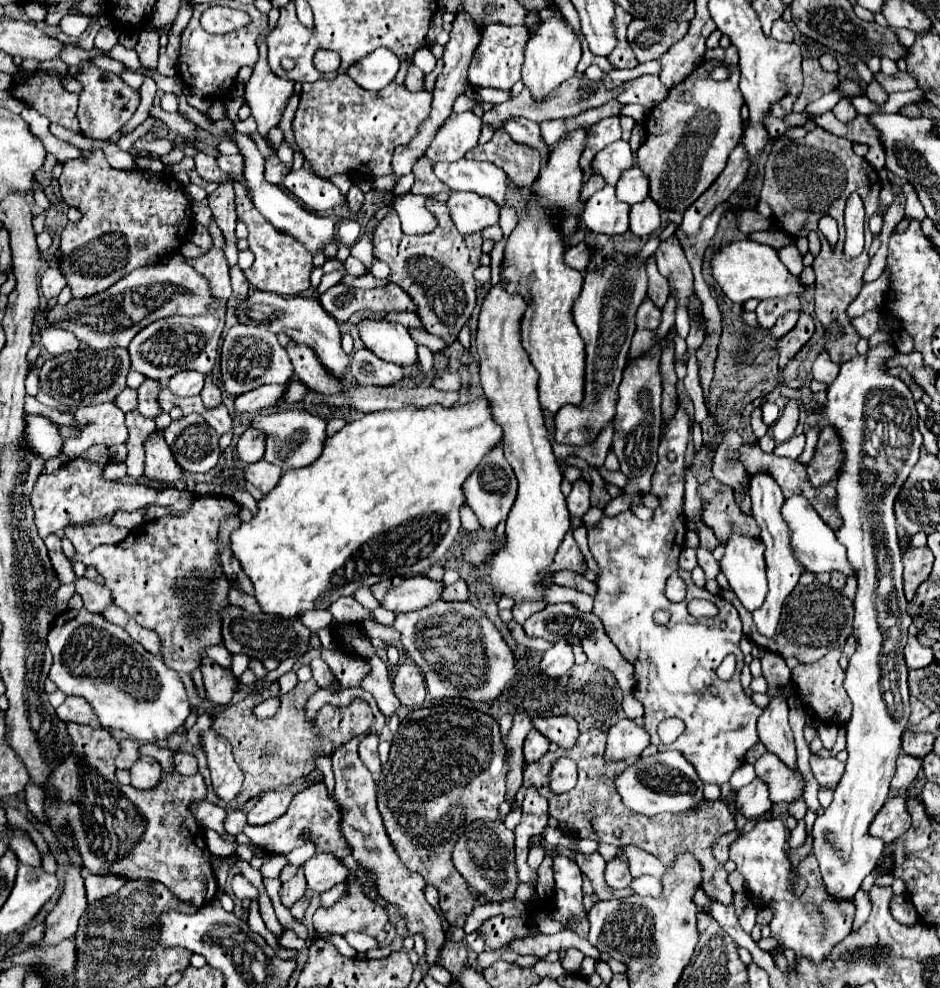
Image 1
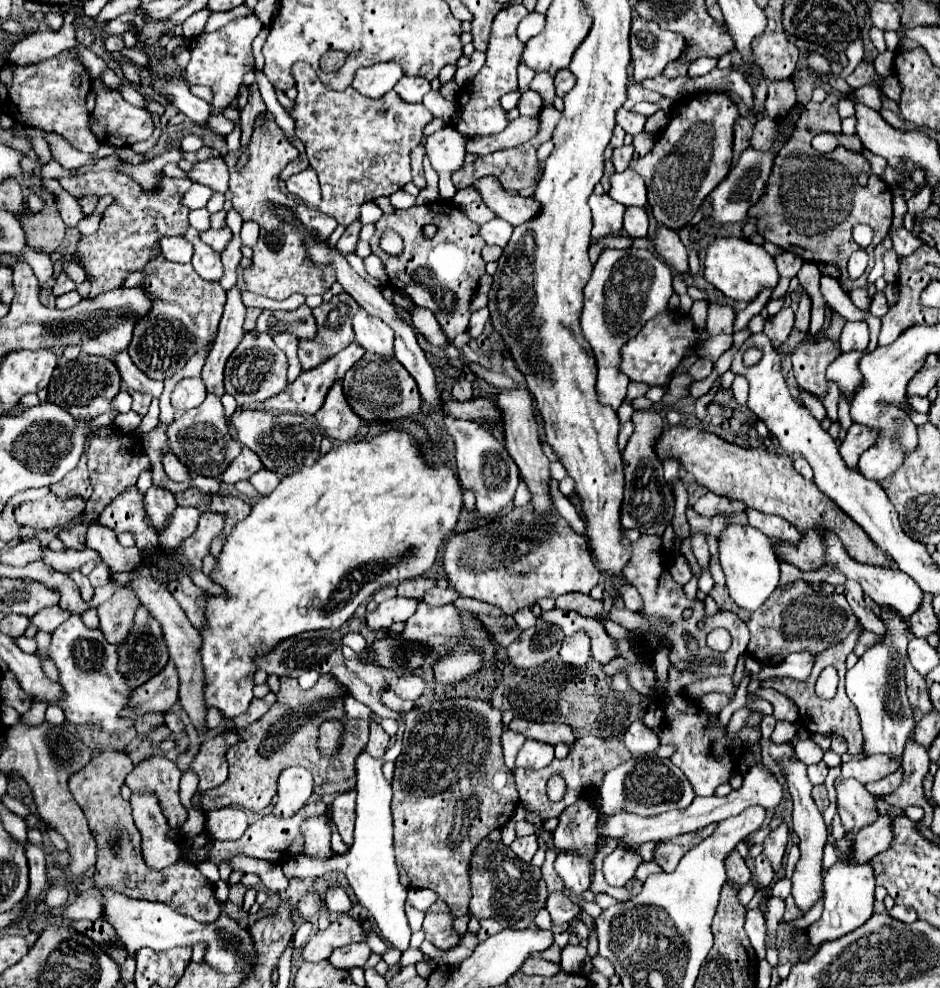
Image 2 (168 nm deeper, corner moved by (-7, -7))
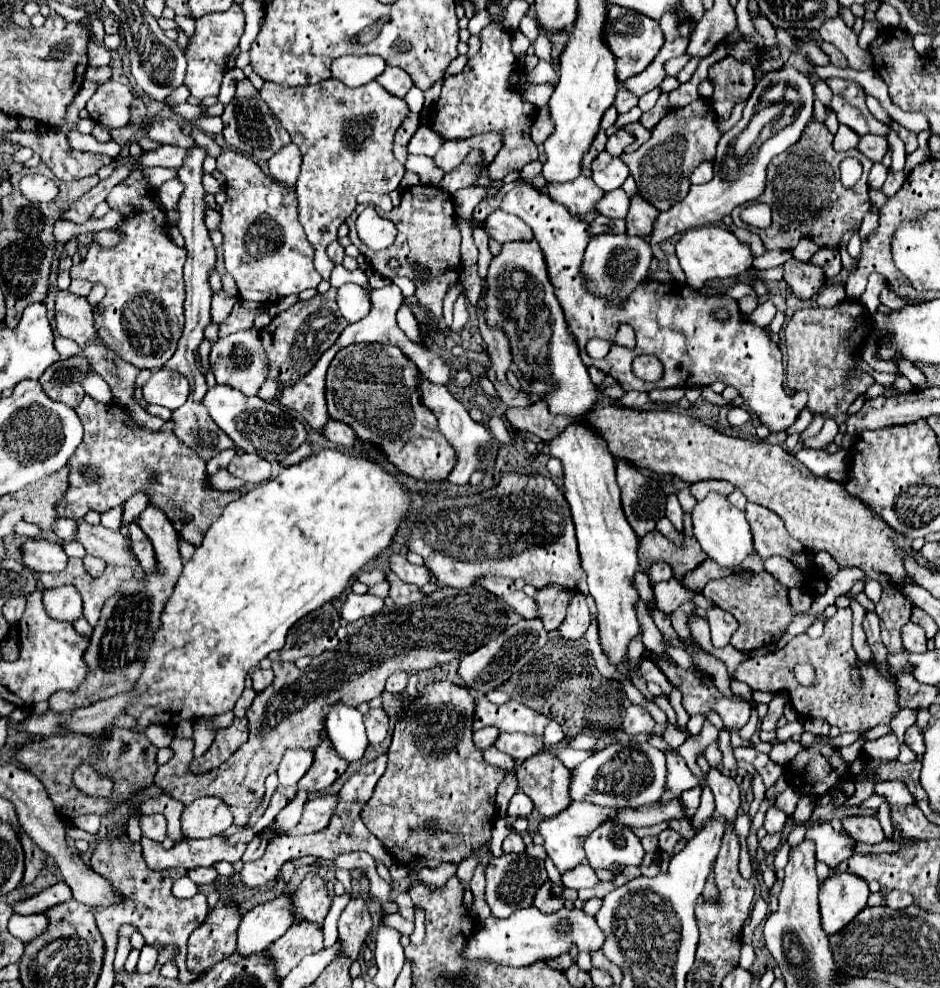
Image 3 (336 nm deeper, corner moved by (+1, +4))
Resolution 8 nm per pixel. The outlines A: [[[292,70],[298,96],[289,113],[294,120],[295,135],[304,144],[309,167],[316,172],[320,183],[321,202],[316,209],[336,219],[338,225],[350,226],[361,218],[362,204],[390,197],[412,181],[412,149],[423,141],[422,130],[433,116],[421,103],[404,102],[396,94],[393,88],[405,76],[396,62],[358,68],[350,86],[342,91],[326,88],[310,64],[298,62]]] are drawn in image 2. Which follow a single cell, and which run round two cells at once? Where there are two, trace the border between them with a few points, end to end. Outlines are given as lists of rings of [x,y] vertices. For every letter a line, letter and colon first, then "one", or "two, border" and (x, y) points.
A: two, border (349, 86), (364, 96), (373, 98), (379, 97), (386, 91), (393, 89)

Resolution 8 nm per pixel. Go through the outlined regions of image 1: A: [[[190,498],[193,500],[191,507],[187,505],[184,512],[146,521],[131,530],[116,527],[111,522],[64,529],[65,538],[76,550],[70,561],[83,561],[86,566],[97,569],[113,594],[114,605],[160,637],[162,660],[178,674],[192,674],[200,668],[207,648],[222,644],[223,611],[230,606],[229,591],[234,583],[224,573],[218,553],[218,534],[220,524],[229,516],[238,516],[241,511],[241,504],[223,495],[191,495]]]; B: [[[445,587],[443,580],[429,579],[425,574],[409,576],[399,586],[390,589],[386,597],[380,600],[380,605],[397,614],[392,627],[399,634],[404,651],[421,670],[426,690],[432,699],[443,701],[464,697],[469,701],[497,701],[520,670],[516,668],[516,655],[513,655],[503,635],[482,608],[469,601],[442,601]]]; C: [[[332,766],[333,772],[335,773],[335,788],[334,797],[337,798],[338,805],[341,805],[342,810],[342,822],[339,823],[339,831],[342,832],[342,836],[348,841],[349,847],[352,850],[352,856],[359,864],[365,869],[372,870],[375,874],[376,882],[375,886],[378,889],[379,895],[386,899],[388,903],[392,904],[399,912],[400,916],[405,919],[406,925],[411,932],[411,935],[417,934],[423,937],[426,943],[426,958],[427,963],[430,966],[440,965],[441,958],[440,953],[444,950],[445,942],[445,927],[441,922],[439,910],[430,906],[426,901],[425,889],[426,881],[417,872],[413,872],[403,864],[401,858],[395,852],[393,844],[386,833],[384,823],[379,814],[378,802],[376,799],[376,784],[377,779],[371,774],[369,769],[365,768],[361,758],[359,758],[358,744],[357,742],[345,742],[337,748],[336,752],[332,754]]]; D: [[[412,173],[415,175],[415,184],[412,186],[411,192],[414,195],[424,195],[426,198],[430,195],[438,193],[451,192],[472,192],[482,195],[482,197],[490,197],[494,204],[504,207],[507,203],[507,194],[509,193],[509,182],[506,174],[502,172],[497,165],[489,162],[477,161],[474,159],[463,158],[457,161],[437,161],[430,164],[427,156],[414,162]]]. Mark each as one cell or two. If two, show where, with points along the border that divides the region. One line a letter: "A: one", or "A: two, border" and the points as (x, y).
A: two, border (129, 530), (118, 542), (98, 544), (86, 553), (76, 553)
B: two, border (440, 600), (435, 600), (422, 608), (397, 614)
C: one
D: two, border (432, 164), (431, 169), (434, 174), (452, 191)

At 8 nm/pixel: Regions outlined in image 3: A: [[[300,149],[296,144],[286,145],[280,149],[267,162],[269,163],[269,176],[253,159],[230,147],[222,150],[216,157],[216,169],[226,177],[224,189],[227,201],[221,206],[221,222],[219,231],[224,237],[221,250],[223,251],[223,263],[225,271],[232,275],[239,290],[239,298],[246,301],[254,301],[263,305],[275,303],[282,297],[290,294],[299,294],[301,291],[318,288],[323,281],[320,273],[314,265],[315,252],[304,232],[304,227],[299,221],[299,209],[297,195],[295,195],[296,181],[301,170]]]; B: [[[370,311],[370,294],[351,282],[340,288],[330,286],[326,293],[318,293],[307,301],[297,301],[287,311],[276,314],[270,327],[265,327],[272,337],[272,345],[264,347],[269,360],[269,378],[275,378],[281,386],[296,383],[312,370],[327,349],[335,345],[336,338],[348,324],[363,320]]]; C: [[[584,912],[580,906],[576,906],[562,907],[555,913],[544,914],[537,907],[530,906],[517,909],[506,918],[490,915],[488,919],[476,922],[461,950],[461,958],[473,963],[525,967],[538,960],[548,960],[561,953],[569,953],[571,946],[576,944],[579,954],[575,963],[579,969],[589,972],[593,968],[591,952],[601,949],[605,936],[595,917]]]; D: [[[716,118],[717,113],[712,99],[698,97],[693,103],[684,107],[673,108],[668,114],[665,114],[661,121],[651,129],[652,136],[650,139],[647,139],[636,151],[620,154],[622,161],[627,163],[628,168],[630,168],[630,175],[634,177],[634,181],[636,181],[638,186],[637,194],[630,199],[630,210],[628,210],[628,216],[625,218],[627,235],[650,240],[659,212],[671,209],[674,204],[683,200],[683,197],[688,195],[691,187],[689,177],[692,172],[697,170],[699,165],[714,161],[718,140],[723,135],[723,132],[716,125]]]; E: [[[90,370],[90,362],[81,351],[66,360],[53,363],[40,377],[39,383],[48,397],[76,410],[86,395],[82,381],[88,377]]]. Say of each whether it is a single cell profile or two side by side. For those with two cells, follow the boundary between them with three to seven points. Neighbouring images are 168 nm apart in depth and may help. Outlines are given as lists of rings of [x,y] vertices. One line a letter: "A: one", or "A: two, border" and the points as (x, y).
A: two, border (269, 176), (282, 183), (294, 188)
B: two, border (338, 288), (335, 301), (340, 314), (349, 323)
C: one
D: two, border (637, 194), (648, 202), (659, 211)
E: one

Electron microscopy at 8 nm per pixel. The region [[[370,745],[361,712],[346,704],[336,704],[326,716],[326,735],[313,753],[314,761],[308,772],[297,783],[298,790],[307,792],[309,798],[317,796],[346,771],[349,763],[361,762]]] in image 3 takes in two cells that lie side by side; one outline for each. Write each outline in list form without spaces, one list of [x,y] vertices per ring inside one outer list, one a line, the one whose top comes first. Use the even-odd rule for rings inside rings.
[[[336,704],[326,716],[326,735],[337,756],[348,763],[361,762],[370,742],[363,715],[357,708]]]
[[[326,736],[314,754],[314,761],[309,766],[308,772],[297,783],[298,790],[307,792],[309,798],[317,796],[340,777],[349,763],[337,756],[329,738]]]

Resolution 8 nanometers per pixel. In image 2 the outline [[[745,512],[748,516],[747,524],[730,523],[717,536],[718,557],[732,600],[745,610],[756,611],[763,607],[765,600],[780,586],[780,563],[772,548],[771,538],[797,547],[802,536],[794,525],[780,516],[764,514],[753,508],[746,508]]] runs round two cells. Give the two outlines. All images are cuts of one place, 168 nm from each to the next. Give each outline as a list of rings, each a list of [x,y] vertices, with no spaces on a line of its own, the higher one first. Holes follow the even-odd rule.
[[[746,508],[745,512],[748,516],[748,523],[750,526],[760,530],[768,538],[774,538],[778,542],[789,542],[792,546],[798,546],[800,542],[800,531],[790,522],[771,514],[764,514],[754,510],[753,508]]]
[[[736,522],[726,525],[722,533],[717,536],[718,557],[726,578],[725,585],[732,600],[745,610],[759,610],[774,589],[780,586],[778,582],[781,575],[780,563],[770,540],[750,524]]]

